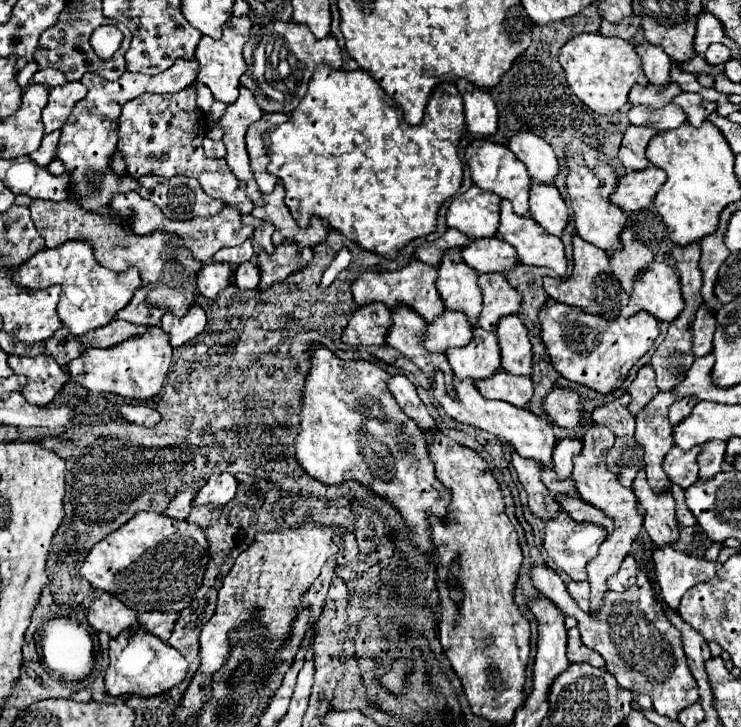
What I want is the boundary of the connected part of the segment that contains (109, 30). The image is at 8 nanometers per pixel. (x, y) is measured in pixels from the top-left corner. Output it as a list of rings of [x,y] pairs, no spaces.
[[[112,25],[96,29],[90,39],[90,45],[100,59],[110,59],[120,47],[120,43],[122,43],[122,33]]]

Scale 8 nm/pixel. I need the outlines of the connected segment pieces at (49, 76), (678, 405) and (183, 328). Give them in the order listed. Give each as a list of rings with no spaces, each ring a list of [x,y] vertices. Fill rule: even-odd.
[[[38,69],[32,77],[34,83],[42,83],[46,87],[54,87],[54,85],[64,85],[66,83],[66,77],[62,71],[58,69]]]
[[[694,395],[684,397],[684,399],[676,401],[676,403],[672,403],[672,407],[670,407],[670,415],[668,415],[670,423],[672,423],[672,425],[680,423],[680,421],[692,411],[692,407],[694,407],[696,403],[698,403],[698,397],[694,397]]]
[[[192,305],[184,317],[174,317],[172,313],[166,313],[162,317],[162,329],[164,333],[168,333],[172,347],[192,341],[192,335],[198,335],[204,325],[206,325],[206,313],[198,305]]]

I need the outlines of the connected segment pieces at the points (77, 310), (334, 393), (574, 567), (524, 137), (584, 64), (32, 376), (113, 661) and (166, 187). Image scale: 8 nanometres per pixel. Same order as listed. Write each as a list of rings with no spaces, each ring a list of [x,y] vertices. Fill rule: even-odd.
[[[66,241],[60,247],[34,253],[26,263],[12,269],[12,279],[30,289],[60,285],[62,297],[58,303],[58,317],[62,325],[72,331],[72,335],[84,335],[90,329],[108,325],[112,315],[126,307],[132,293],[140,287],[140,273],[136,269],[114,273],[102,267],[92,255],[92,245],[84,241]]]
[[[312,343],[310,347],[310,373],[302,391],[300,431],[294,441],[298,463],[322,483],[354,479],[390,499],[412,527],[412,541],[418,549],[434,551],[426,513],[446,515],[450,491],[434,477],[426,439],[416,421],[400,411],[388,391],[388,373],[364,359],[340,359],[324,345]]]
[[[560,509],[556,513],[556,517],[546,523],[544,549],[554,559],[554,563],[572,577],[572,581],[584,581],[586,579],[586,563],[598,553],[598,547],[606,537],[608,537],[608,533],[604,527],[594,525],[594,523],[578,523],[578,521],[570,519],[570,515],[566,511]]]
[[[516,131],[508,141],[508,149],[526,165],[530,177],[538,183],[552,183],[558,175],[558,159],[554,149],[532,131]]]
[[[584,33],[568,43],[560,51],[560,65],[566,73],[566,81],[572,93],[596,113],[616,113],[626,105],[628,93],[634,83],[648,85],[648,79],[640,67],[640,55],[634,45],[620,37],[602,37],[600,33]]]
[[[10,355],[8,365],[14,373],[26,375],[28,383],[20,387],[20,393],[28,403],[40,407],[48,405],[62,389],[62,385],[68,381],[68,373],[48,355],[38,355],[38,357]]]
[[[138,629],[130,639],[110,641],[110,665],[104,675],[106,693],[112,697],[120,695],[140,695],[154,697],[170,691],[174,685],[184,681],[188,673],[186,659],[172,649],[168,643],[150,635],[146,629]]]
[[[142,177],[140,179],[140,197],[152,201],[160,211],[174,221],[186,221],[194,217],[212,217],[218,215],[224,203],[220,199],[208,197],[200,183],[190,177]]]

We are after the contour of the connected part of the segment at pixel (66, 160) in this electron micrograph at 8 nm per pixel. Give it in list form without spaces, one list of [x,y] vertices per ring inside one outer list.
[[[178,59],[168,71],[158,75],[142,75],[142,73],[130,73],[126,71],[118,81],[106,81],[100,75],[88,73],[82,77],[82,83],[88,87],[88,95],[74,105],[66,125],[62,127],[60,143],[56,157],[64,163],[68,175],[70,175],[70,199],[80,203],[84,211],[98,213],[110,219],[118,219],[116,211],[112,211],[110,201],[114,195],[136,191],[138,181],[128,175],[116,175],[110,167],[112,155],[116,151],[118,141],[118,117],[122,103],[138,97],[140,93],[176,93],[180,89],[190,87],[196,81],[200,65],[196,59]]]

